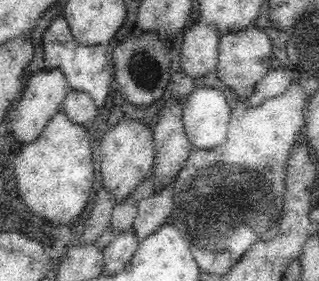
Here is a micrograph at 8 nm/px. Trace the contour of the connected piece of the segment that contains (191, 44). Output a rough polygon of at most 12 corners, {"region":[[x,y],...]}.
{"region":[[195,23],[183,34],[182,73],[200,78],[216,66],[220,36]]}

